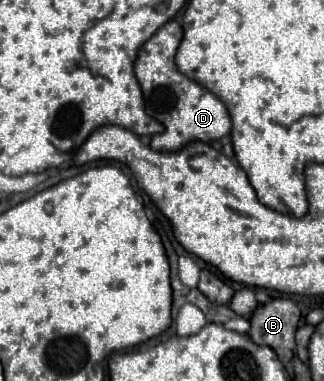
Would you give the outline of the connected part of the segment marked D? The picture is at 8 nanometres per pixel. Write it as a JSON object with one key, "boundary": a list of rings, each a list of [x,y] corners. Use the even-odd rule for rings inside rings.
{"boundary":[[[172,20],[172,22],[164,24],[138,50],[138,58],[134,62],[134,74],[136,74],[142,94],[144,94],[146,114],[156,118],[164,126],[162,134],[152,136],[152,142],[150,142],[152,150],[174,152],[194,140],[212,142],[212,140],[218,140],[218,138],[230,134],[230,128],[232,128],[232,120],[230,120],[226,106],[212,92],[204,90],[204,86],[196,84],[194,80],[190,80],[178,72],[178,68],[174,64],[174,56],[176,56],[182,36],[184,36],[184,32],[178,22]]]}

